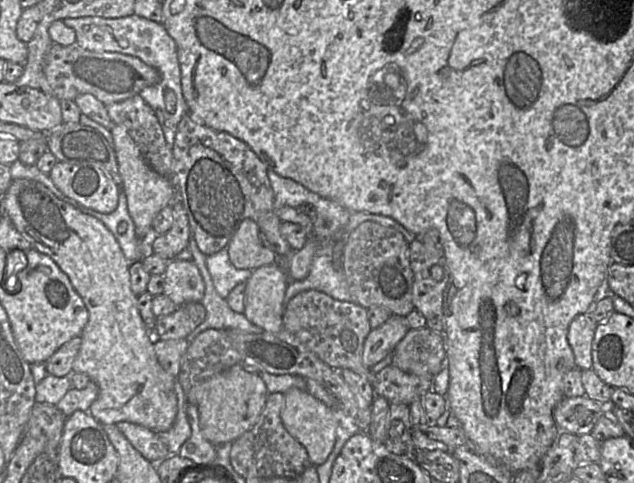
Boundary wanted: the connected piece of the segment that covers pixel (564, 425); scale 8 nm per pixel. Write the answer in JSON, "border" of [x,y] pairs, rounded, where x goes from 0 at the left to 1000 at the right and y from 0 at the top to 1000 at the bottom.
{"border":[[[924,818],[890,822],[872,851],[874,872],[883,894],[910,903],[931,899],[942,870],[961,859],[961,839],[946,836]]]}

